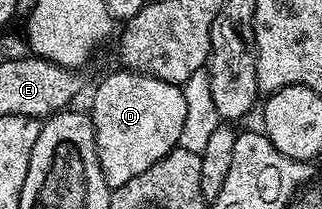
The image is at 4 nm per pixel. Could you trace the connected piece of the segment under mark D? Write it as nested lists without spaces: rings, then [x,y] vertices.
[[[118,72],[96,87],[89,106],[101,171],[112,191],[169,155],[178,146],[181,127],[185,127],[185,95],[180,86],[153,75]]]

